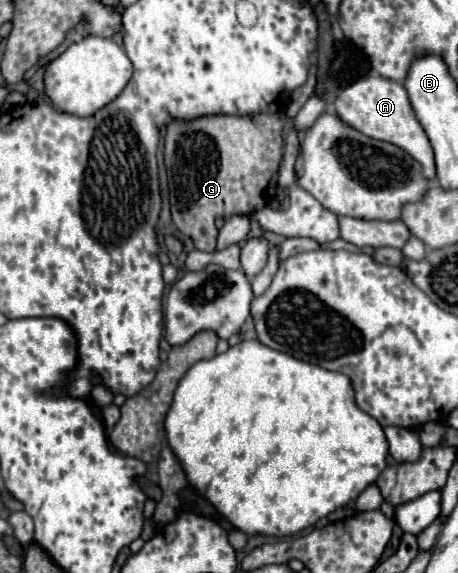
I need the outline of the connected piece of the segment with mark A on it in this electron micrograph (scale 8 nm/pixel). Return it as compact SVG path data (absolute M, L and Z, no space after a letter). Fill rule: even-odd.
M366 76L350 84L334 102L336 114L352 128L364 132L366 136L372 136L374 140L390 142L394 146L400 146L404 152L408 152L416 162L422 164L422 174L426 180L436 178L436 164L434 164L434 152L430 146L430 140L426 138L424 128L420 128L420 122L416 120L412 106L408 104L408 94L404 92L402 82L394 82L382 76Z

